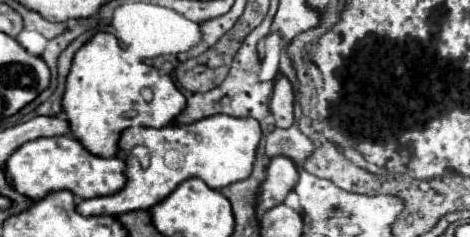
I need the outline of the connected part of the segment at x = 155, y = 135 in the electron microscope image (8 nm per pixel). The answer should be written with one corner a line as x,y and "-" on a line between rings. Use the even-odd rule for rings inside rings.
214,114
192,124
170,124
164,128
132,126
124,130
120,138
120,148
122,152
126,152
124,154
126,180
128,180
126,186
112,196
78,200
76,210
82,216
100,216
100,214
120,216
132,210
150,210
188,178
200,178
210,188
216,190
226,188
250,176
260,138
262,138
260,124
254,118
234,118
228,114
-
136,146
148,148
152,158
148,168
142,168
140,162
132,156
132,150

